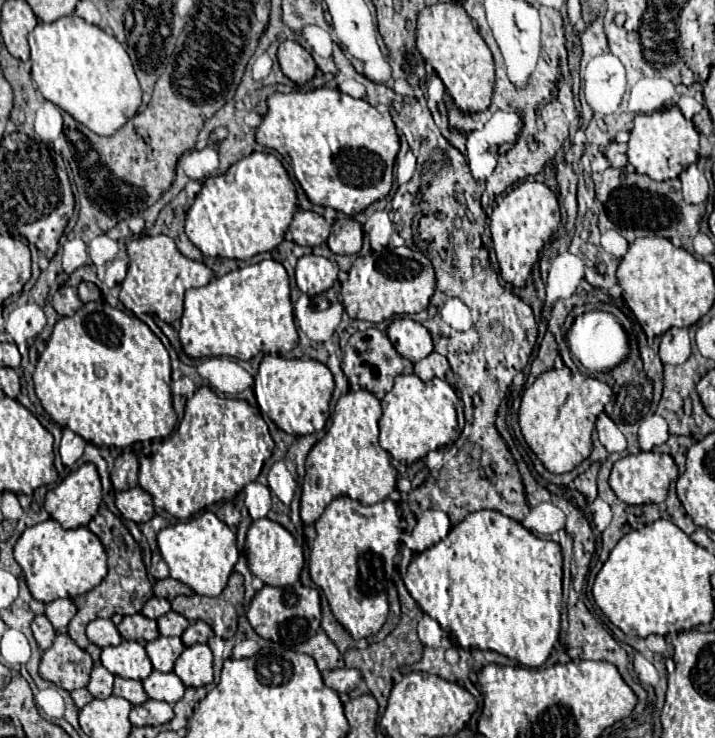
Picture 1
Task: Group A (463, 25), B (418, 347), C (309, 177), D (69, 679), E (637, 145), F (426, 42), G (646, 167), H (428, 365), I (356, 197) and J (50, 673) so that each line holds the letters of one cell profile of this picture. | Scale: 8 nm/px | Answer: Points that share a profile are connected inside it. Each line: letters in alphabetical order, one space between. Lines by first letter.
A F
B
C I
D J
E G
H

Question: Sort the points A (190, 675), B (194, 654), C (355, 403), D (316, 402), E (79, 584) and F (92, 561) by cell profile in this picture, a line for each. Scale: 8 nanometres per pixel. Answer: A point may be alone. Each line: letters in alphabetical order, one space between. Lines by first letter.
A B
C
D
E F

